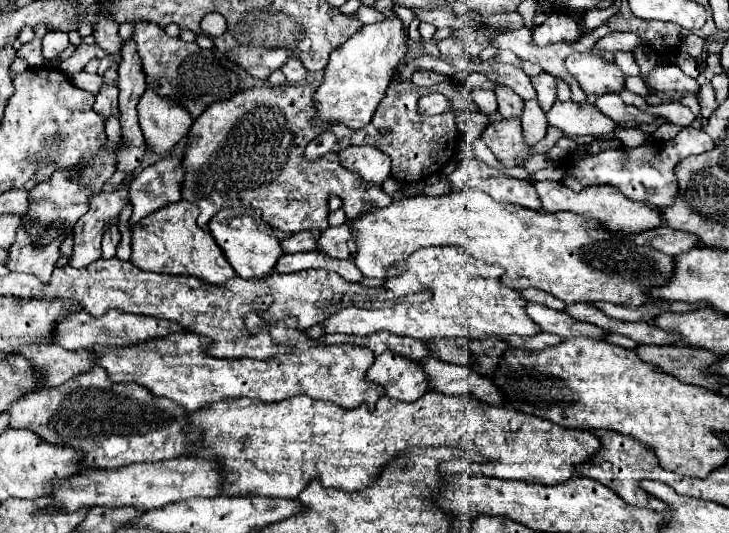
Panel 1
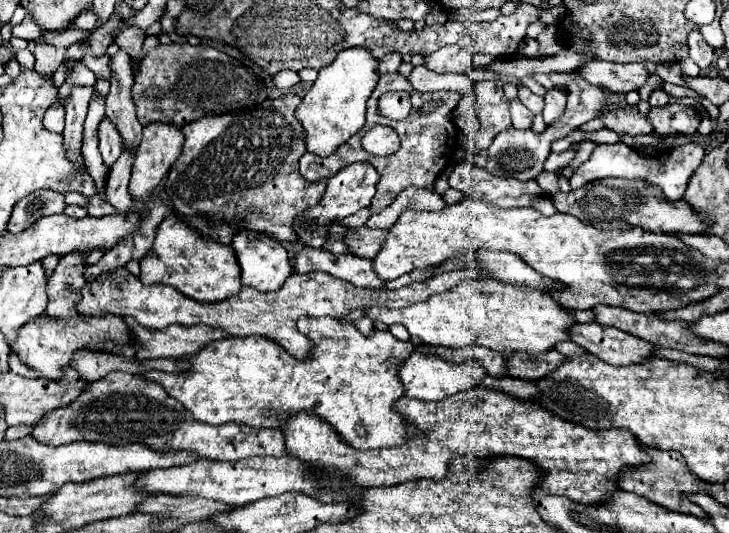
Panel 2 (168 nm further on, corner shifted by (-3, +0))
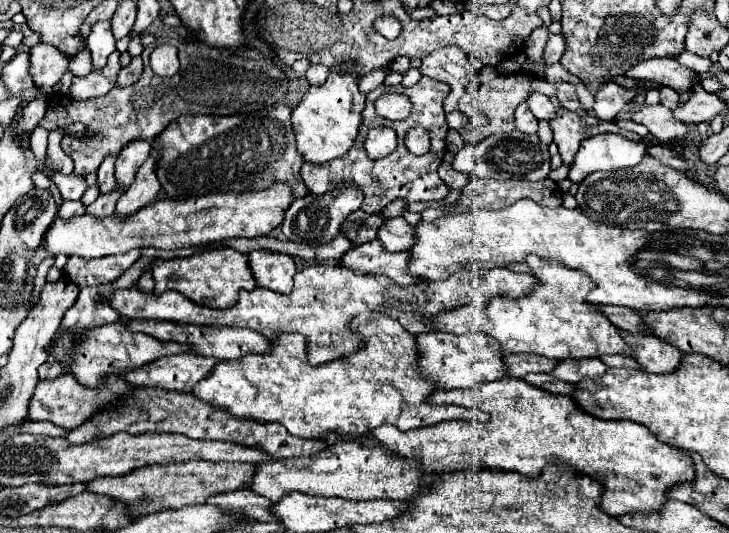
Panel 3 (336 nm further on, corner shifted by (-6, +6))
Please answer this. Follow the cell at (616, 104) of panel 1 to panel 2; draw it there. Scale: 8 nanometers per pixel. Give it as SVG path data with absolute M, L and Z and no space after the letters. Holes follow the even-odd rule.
M668 103L664 107L650 107L648 121L652 123L656 135L690 135L696 133L700 115L694 107L680 105L680 103Z

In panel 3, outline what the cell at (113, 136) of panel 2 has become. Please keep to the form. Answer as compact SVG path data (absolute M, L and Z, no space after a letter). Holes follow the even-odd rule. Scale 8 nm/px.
M107 157L107 161L103 161L103 165L97 171L97 183L99 183L99 195L107 195L113 193L115 189L115 175L113 175L113 165L115 165L115 157Z

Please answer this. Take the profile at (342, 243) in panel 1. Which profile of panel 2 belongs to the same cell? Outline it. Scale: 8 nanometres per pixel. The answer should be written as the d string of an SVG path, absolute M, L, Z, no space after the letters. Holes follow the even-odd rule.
M366 225L364 227L348 227L346 235L344 235L344 243L348 245L350 253L372 259L372 255L376 255L376 251L380 249L380 243L384 241L386 233L388 231L384 231L384 229L368 229Z

